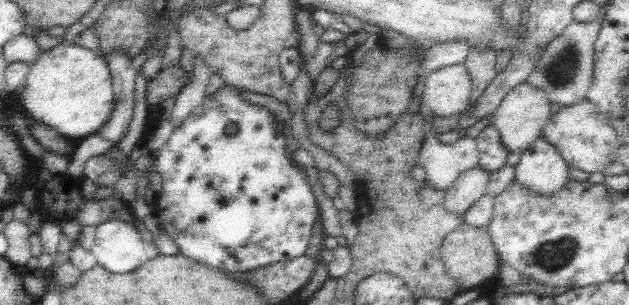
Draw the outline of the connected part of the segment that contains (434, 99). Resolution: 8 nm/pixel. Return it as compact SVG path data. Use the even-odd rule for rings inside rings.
M465 63L439 68L425 79L422 96L434 116L450 116L467 108L472 83Z

